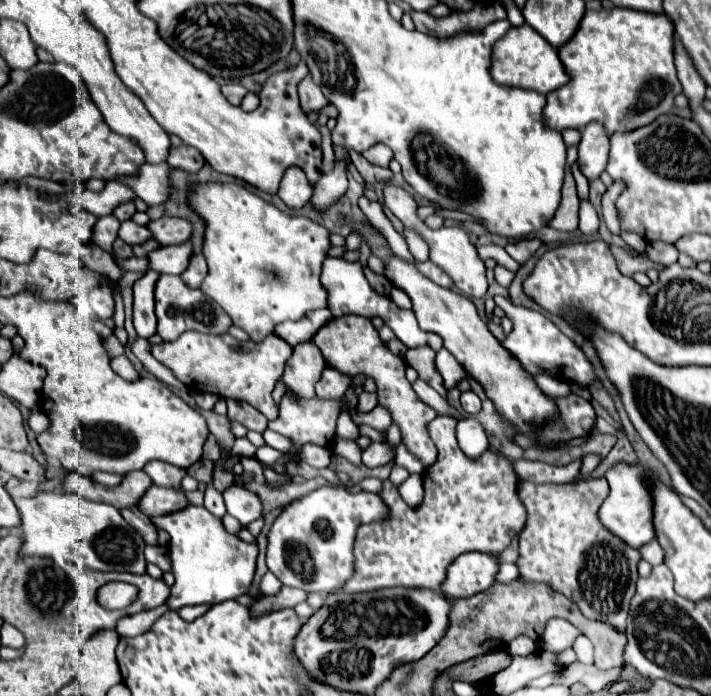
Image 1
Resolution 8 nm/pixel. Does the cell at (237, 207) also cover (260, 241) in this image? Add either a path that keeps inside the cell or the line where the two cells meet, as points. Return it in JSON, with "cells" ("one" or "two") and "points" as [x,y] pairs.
{"cells":"one","points":[[245,222]]}

